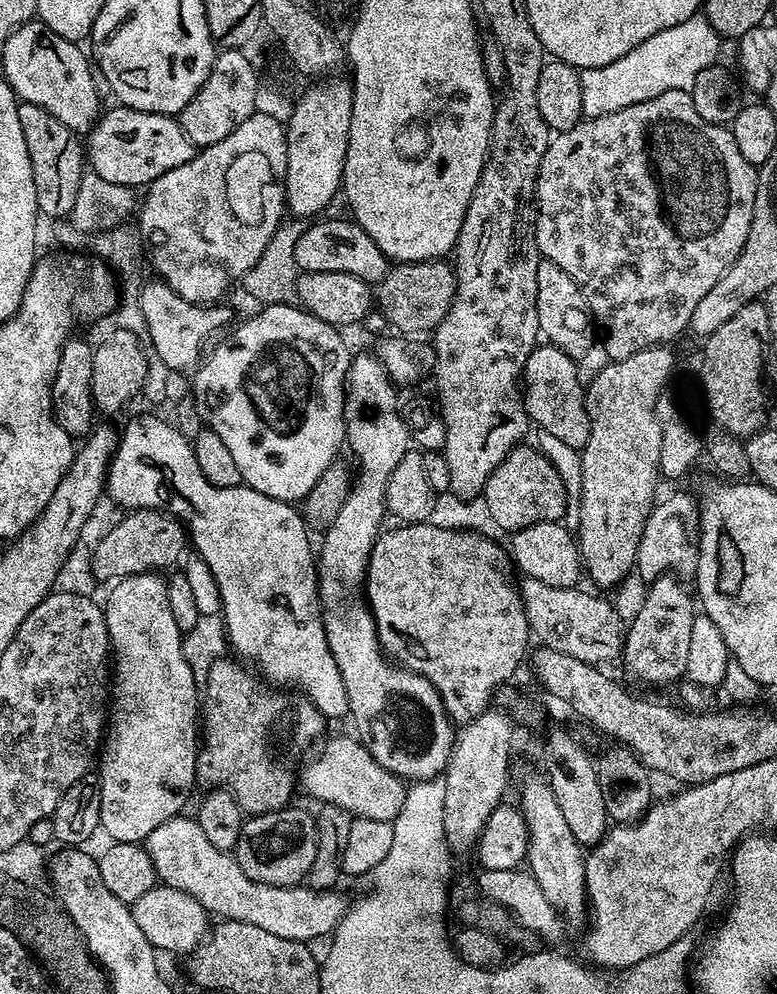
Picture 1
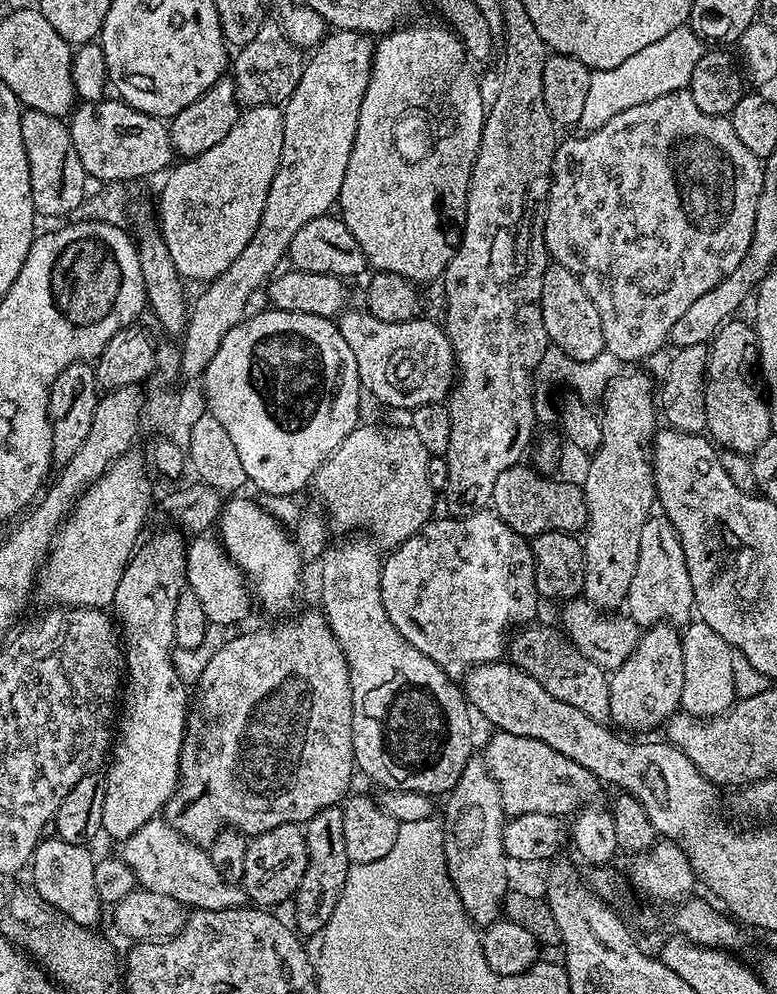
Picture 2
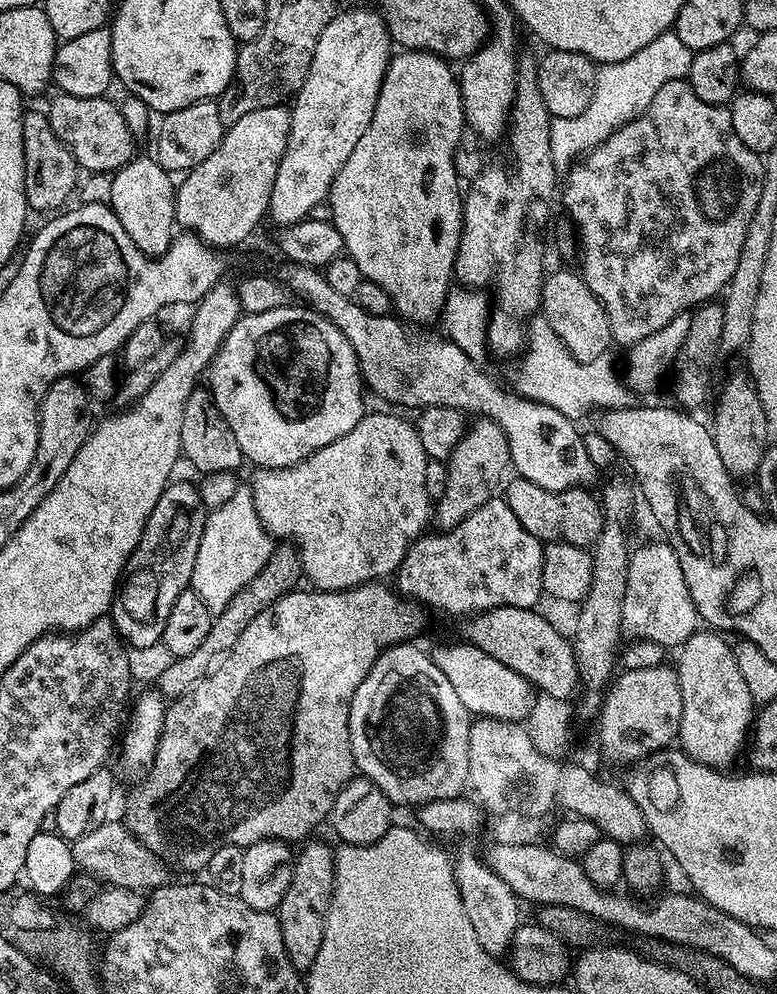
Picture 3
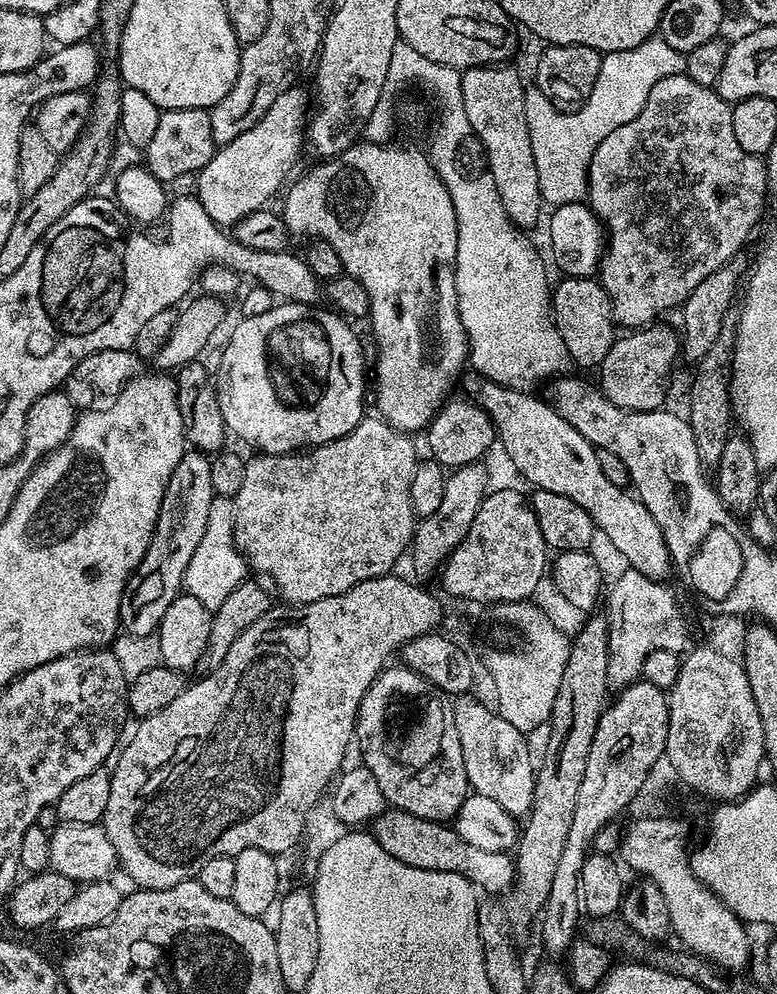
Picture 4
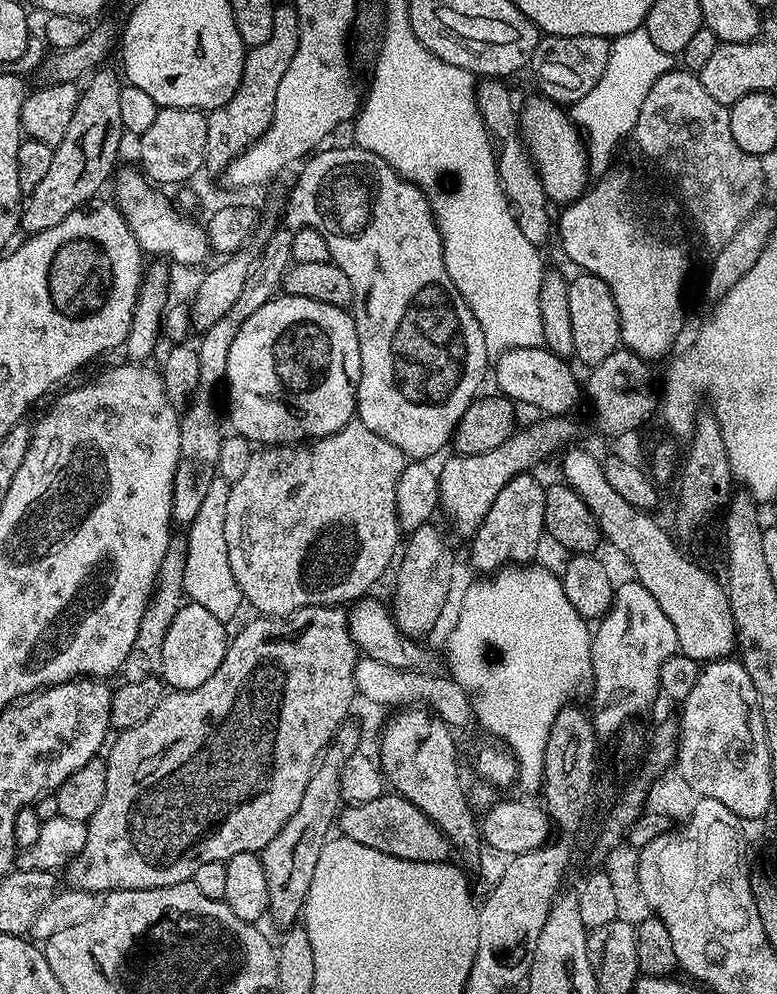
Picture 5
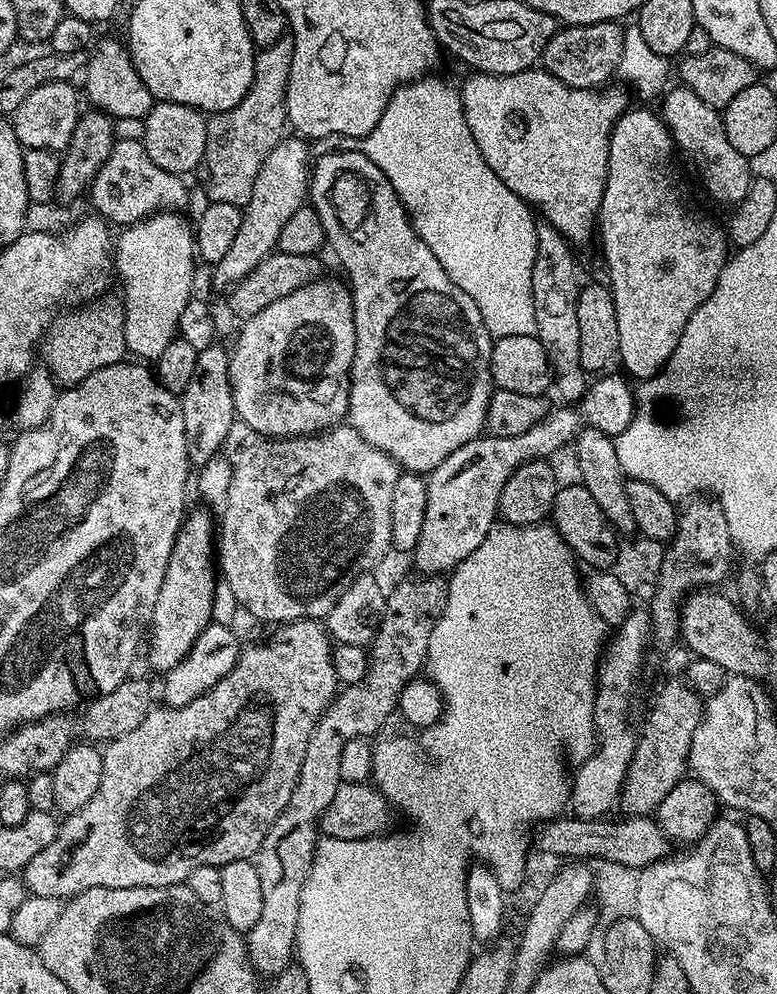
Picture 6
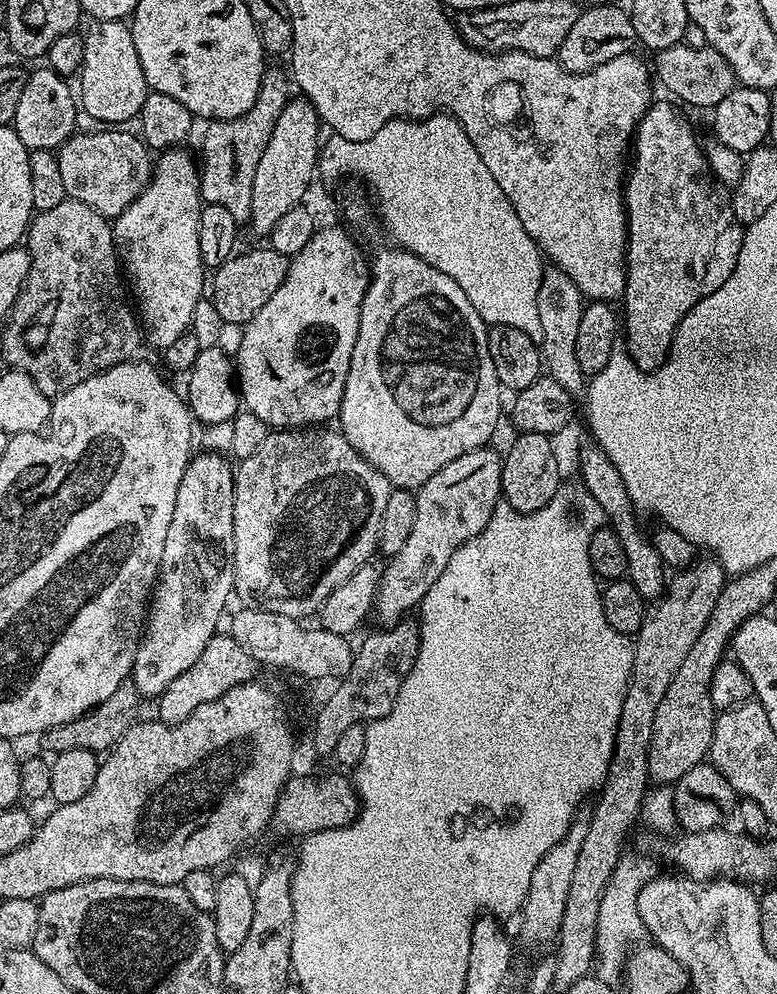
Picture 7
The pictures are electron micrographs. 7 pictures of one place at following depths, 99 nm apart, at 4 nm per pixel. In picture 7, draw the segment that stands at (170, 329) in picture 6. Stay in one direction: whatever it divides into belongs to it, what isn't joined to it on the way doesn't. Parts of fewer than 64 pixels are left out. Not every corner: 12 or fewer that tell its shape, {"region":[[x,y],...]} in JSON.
{"region":[[155,157],[111,221],[146,340],[163,350],[206,292],[200,168]]}

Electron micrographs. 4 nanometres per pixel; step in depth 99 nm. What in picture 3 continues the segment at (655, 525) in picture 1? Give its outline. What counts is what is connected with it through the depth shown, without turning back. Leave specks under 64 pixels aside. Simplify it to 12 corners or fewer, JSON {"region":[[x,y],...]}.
{"region":[[633,547],[622,633],[676,650],[702,621],[678,554]]}

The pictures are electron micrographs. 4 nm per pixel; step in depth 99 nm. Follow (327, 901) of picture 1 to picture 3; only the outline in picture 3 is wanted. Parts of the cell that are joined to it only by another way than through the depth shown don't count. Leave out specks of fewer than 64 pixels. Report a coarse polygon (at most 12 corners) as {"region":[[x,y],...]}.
{"region":[[123,822],[71,841],[77,869],[151,890],[169,865]]}

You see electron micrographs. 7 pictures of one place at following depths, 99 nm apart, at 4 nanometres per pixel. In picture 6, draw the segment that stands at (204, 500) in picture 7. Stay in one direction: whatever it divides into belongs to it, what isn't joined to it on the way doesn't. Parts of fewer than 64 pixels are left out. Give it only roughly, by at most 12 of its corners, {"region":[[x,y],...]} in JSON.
{"region":[[189,511],[150,625],[169,672],[213,623],[214,516]]}

